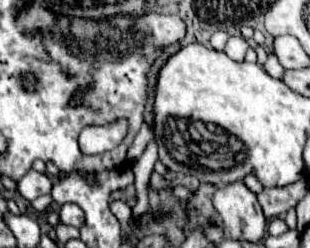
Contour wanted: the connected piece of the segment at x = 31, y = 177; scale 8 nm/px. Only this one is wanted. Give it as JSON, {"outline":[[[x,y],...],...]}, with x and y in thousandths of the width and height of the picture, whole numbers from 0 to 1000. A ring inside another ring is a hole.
{"outline":[[[97,685],[71,726],[58,726],[58,774],[84,798],[84,806],[110,806],[135,782],[161,782],[161,718],[148,702],[110,694]]]}

